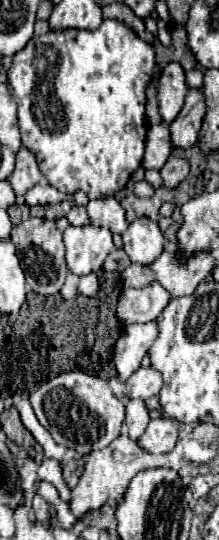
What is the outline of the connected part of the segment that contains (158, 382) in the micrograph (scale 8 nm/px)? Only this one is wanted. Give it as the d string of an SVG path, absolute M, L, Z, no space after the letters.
M148 366L148 368L136 370L130 376L128 384L130 384L130 392L128 392L130 398L144 398L146 400L146 398L156 396L160 392L164 380L162 380L160 372L156 372L156 368Z

